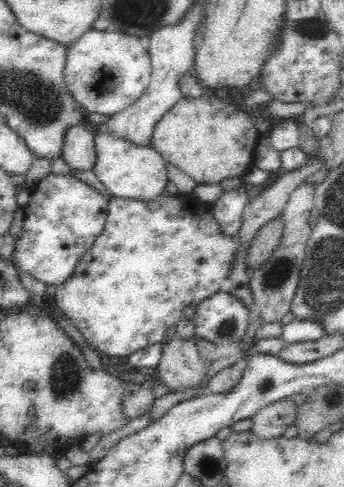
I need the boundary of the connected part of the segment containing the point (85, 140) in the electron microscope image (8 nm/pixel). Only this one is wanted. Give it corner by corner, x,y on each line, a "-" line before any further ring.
78,122
64,132
60,156
70,169
90,170
92,168
96,157
93,134
84,127
83,123

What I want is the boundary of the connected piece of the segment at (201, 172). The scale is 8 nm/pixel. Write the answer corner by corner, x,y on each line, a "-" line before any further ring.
208,91
200,98
183,96
154,124
152,130
153,149
198,185
218,184
224,178
239,177
250,170
254,148
261,136
242,106
228,104
218,96
215,91

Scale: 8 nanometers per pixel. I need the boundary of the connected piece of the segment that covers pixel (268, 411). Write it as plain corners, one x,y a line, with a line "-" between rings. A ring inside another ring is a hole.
291,397
268,404
251,416
253,422
251,431
257,434
258,438
272,439
281,436
284,430
293,424
297,408
298,405

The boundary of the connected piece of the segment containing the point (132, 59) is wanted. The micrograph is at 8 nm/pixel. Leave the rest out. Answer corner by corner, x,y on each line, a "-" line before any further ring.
98,26
98,30
88,30
82,38
78,38
67,47
64,83
68,93
85,113
113,115
134,104
140,95
144,94
151,81
151,72
149,52
136,36
128,36
124,32
104,32
102,26

